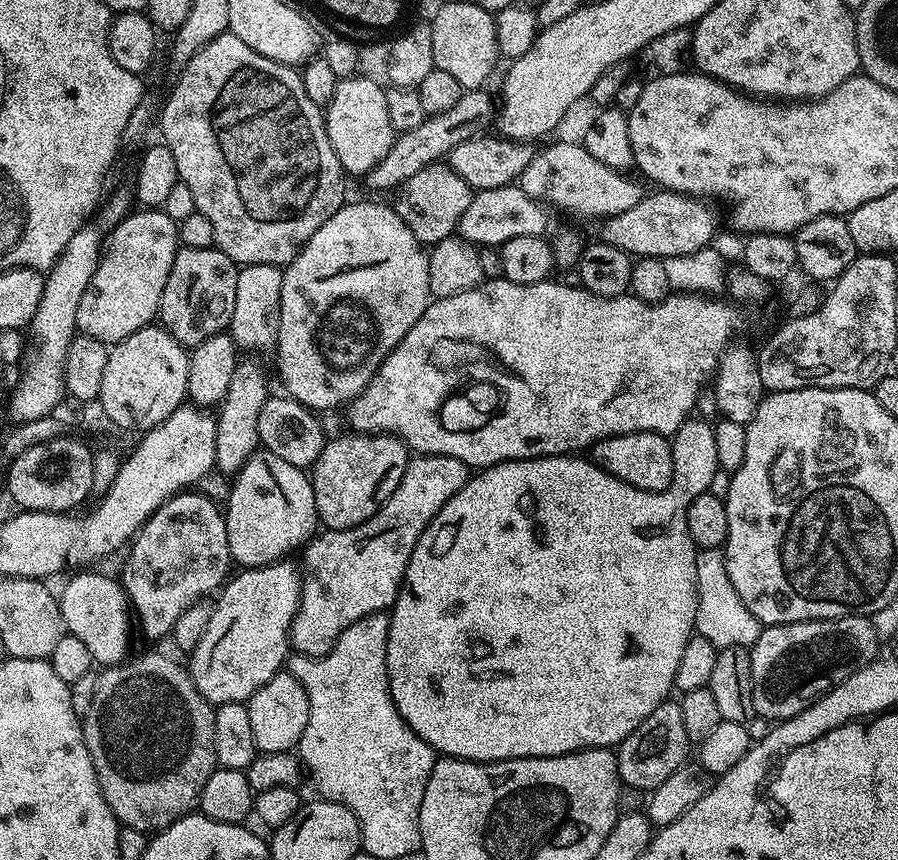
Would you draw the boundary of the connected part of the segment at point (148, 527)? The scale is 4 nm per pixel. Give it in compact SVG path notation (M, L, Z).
M185 490L162 505L145 524L140 527L131 541L132 549L128 552L128 562L124 566L122 583L128 594L134 614L140 618L140 624L150 639L159 636L167 637L171 633L174 622L178 622L178 614L186 610L197 600L207 597L207 592L215 593L229 579L228 564L233 563L226 538L226 522L224 512L208 496L196 492L200 490Z

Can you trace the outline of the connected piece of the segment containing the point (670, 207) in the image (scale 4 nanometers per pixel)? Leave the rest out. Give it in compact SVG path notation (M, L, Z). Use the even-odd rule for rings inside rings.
M656 190L653 196L641 195L630 210L607 217L599 239L610 246L618 246L636 258L694 254L713 243L716 220L707 207L711 208L703 199L684 196L680 192Z

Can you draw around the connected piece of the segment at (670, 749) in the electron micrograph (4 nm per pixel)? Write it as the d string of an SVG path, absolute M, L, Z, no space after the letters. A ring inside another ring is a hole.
M669 698L659 704L639 726L618 746L618 770L620 779L627 787L651 790L662 786L674 770L678 770L689 759L690 741L686 726L682 722L682 710L675 699Z

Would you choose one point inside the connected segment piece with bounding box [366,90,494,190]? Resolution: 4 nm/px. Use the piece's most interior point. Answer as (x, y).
(413, 150)

